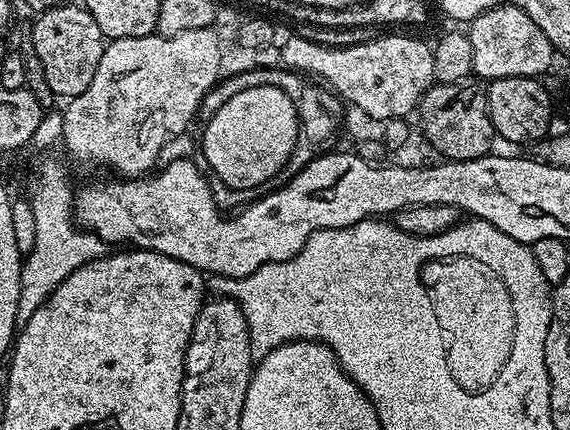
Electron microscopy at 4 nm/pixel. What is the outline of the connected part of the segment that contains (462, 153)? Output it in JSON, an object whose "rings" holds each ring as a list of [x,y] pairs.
{"rings":[[[465,80],[434,83],[418,102],[416,116],[422,120],[426,141],[447,161],[471,161],[487,156],[490,144],[496,141],[492,119],[486,102],[486,90],[481,84],[470,85]]]}

